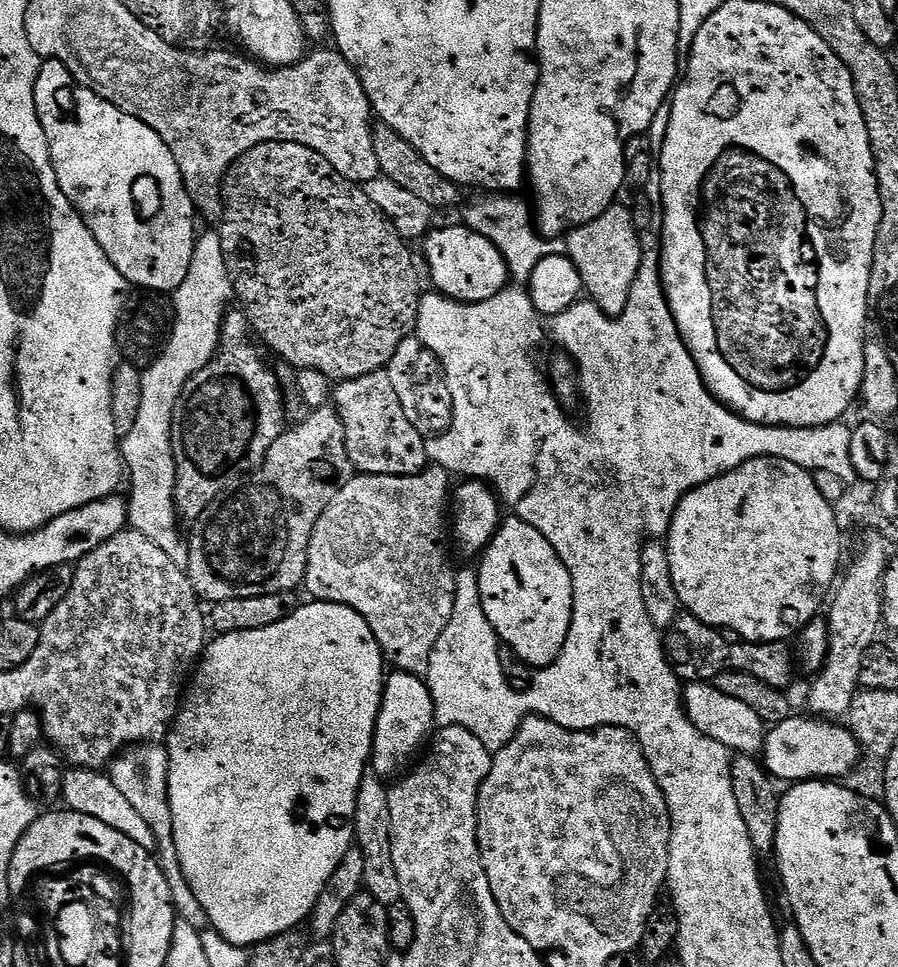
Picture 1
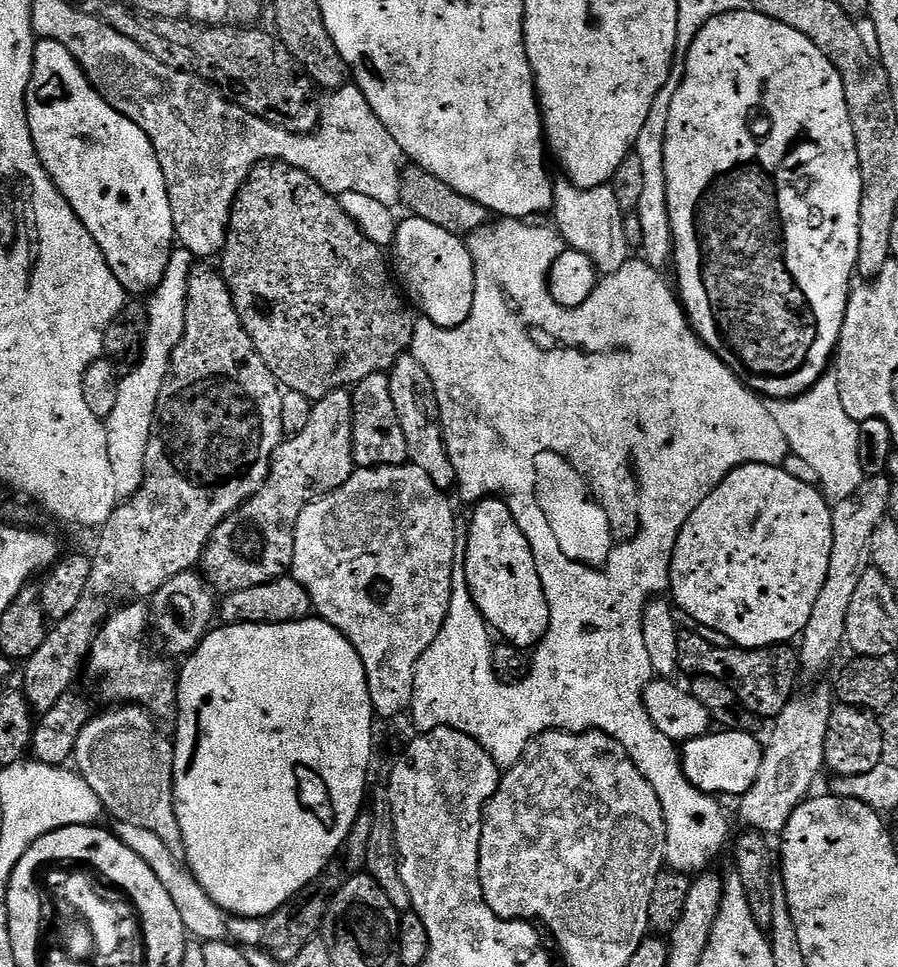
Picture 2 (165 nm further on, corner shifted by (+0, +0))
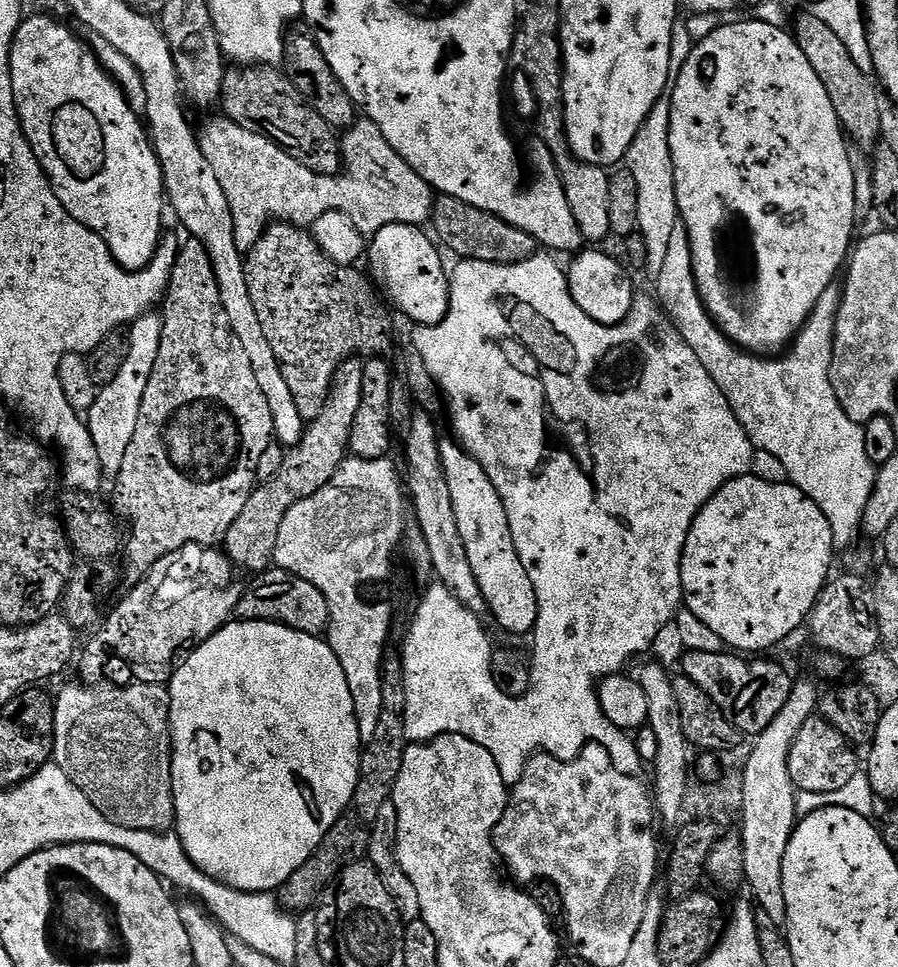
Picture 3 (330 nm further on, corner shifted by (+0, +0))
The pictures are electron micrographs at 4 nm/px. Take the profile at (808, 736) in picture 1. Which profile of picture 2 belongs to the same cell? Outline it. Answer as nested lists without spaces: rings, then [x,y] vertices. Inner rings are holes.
[[[712,730],[706,736],[683,741],[680,749],[680,769],[684,777],[707,796],[739,798],[754,786],[754,778],[762,766],[764,748],[748,730]]]

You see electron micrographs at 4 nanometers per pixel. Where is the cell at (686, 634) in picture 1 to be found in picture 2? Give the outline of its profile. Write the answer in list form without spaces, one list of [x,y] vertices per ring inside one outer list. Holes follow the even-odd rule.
[[[696,630],[680,632],[677,665],[681,673],[689,672],[689,677],[709,676],[735,688],[740,703],[753,717],[775,717],[792,699],[797,691],[796,679],[802,676],[800,658],[795,647],[773,646],[749,650],[733,646],[730,649],[718,649],[706,638],[700,637]]]

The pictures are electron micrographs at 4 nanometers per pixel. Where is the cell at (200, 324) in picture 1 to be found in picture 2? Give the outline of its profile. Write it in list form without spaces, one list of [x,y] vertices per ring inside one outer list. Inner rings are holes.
[[[179,246],[173,247],[166,274],[162,274],[162,282],[146,300],[148,333],[144,339],[144,351],[135,361],[136,369],[128,377],[120,380],[118,402],[114,402],[114,410],[106,421],[112,485],[120,498],[133,496],[144,481],[146,446],[158,406],[158,394],[162,390],[164,379],[168,376],[168,365],[172,362],[174,350],[178,342],[182,342],[184,311],[188,301],[188,276],[192,273],[193,267],[192,253]]]

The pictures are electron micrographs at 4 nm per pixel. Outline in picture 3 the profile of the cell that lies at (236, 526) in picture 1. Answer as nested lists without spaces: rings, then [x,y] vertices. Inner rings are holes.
[[[353,358],[344,360],[342,366],[338,366],[326,406],[322,406],[322,414],[310,421],[296,447],[287,451],[278,474],[253,488],[246,506],[242,506],[242,514],[234,518],[234,526],[230,526],[224,535],[222,548],[237,569],[244,571],[245,568],[248,574],[269,571],[274,561],[274,546],[278,542],[278,526],[282,526],[282,518],[286,518],[298,501],[322,490],[349,455],[348,439],[354,426],[354,414],[358,414],[358,406],[362,402],[364,365],[363,359]]]

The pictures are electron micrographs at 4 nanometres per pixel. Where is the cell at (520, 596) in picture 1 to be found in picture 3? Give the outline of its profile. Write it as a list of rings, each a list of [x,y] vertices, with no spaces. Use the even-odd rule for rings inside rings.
[[[441,439],[440,462],[446,476],[446,486],[450,488],[454,518],[458,518],[458,534],[462,534],[462,546],[466,546],[466,558],[470,558],[470,570],[474,570],[474,578],[484,595],[487,611],[489,613],[492,611],[498,627],[505,628],[516,636],[522,635],[523,632],[531,633],[536,627],[538,618],[538,598],[534,594],[534,582],[530,582],[530,574],[526,574],[526,566],[522,566],[518,550],[514,550],[514,538],[506,522],[506,506],[502,506],[502,498],[498,498],[494,482],[490,482],[486,470],[482,470],[479,462],[469,452],[464,451],[455,439]]]

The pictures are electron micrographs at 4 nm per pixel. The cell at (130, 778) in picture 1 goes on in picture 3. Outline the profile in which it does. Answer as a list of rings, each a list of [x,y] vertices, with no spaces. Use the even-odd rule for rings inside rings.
[[[131,682],[125,688],[68,684],[55,697],[54,763],[110,822],[130,830],[167,833],[176,823],[172,789],[172,703],[163,684]]]

